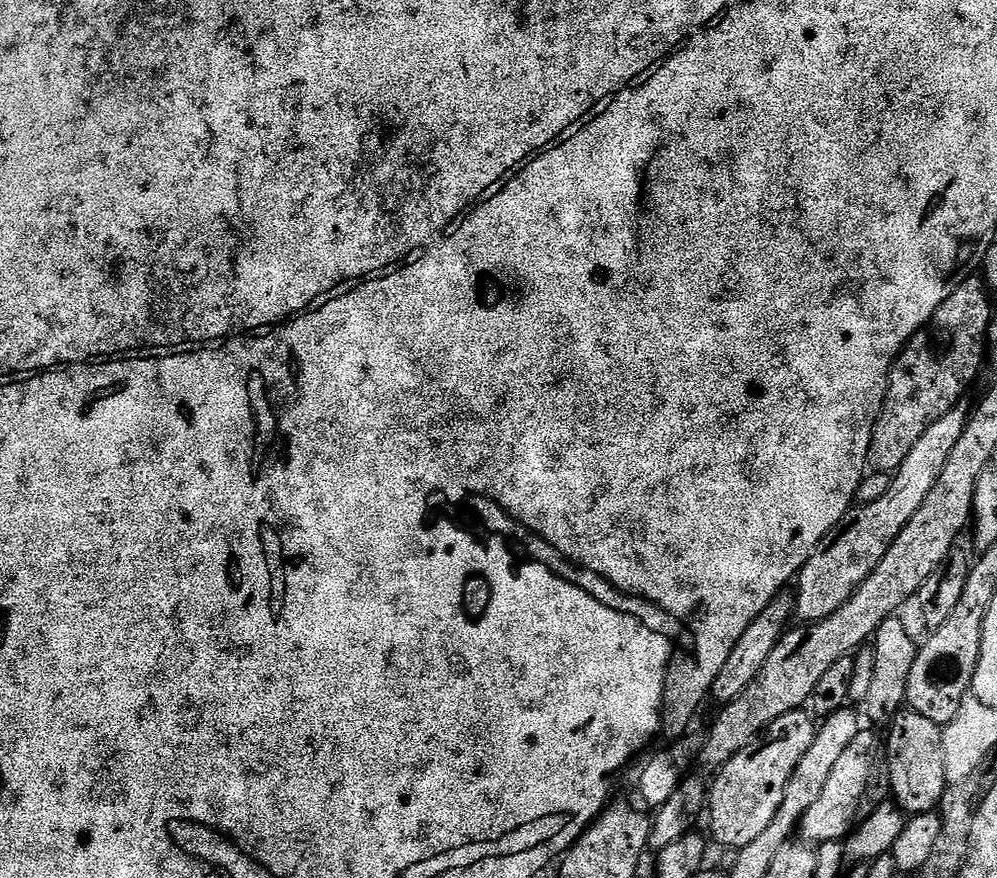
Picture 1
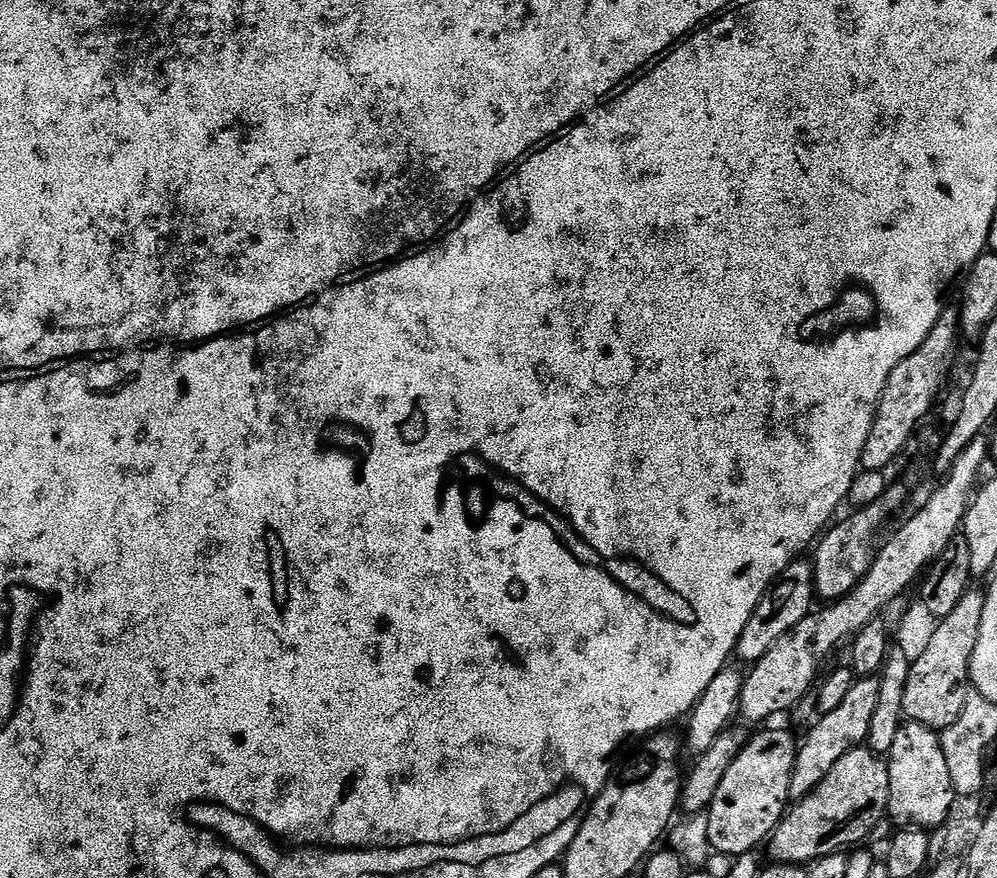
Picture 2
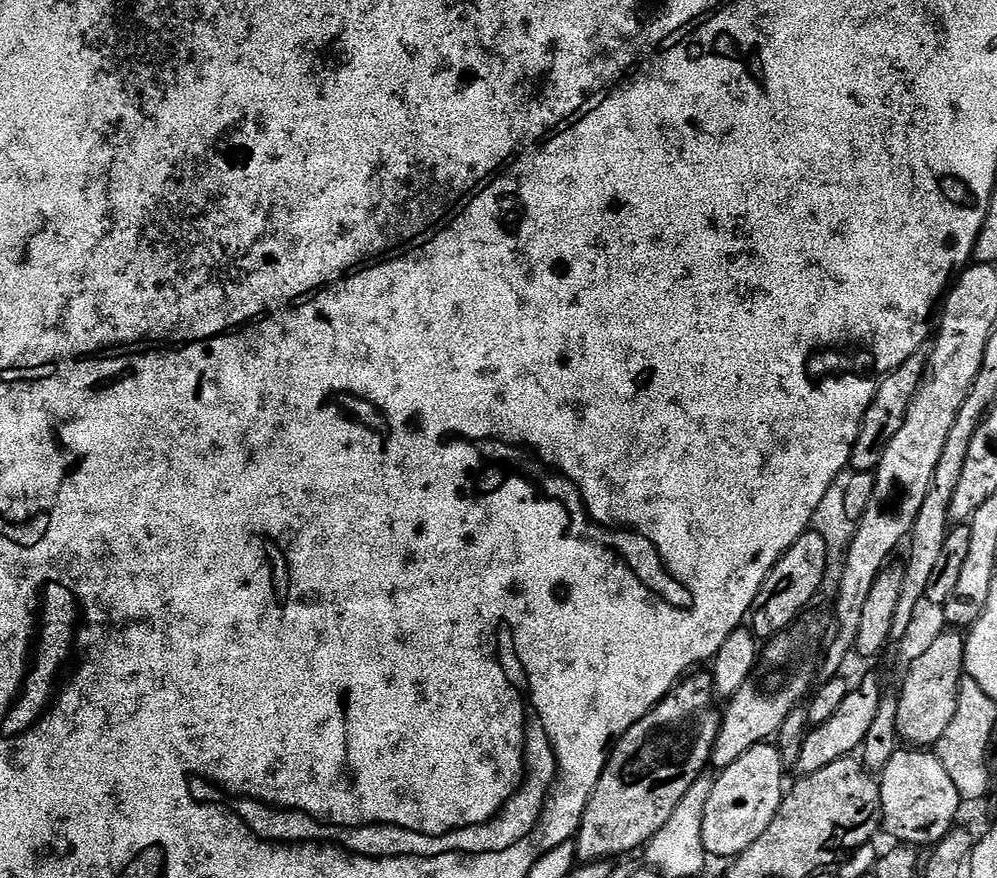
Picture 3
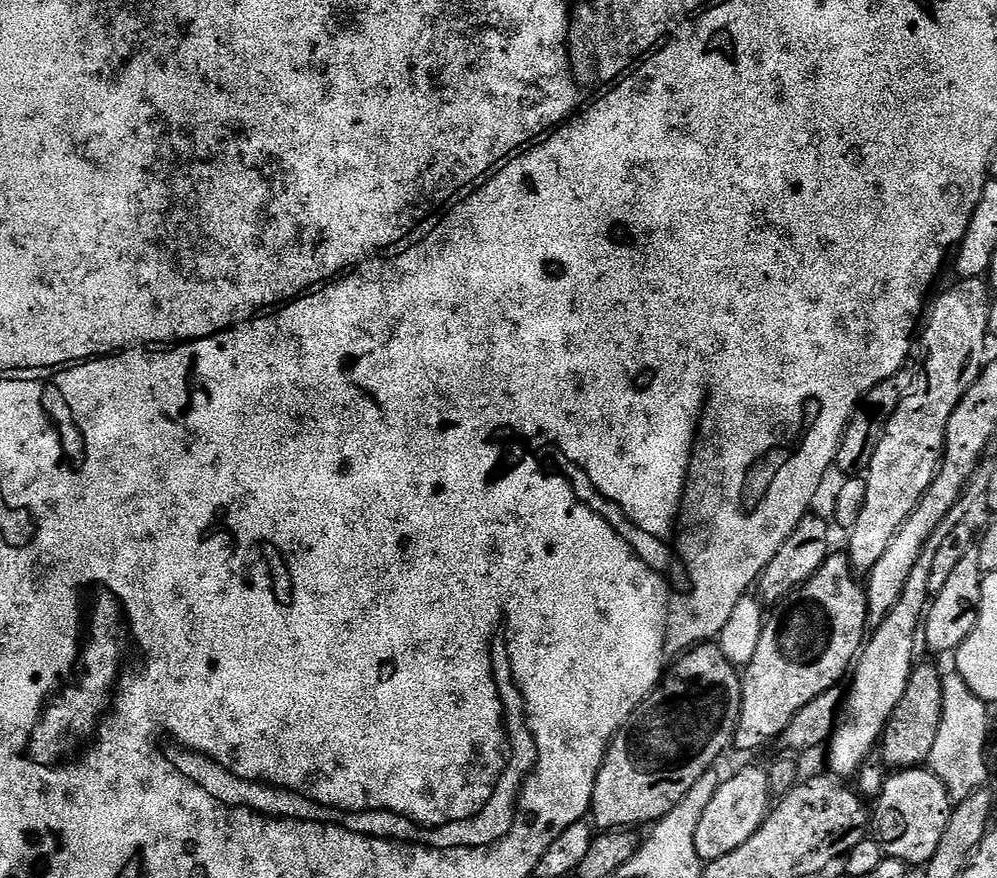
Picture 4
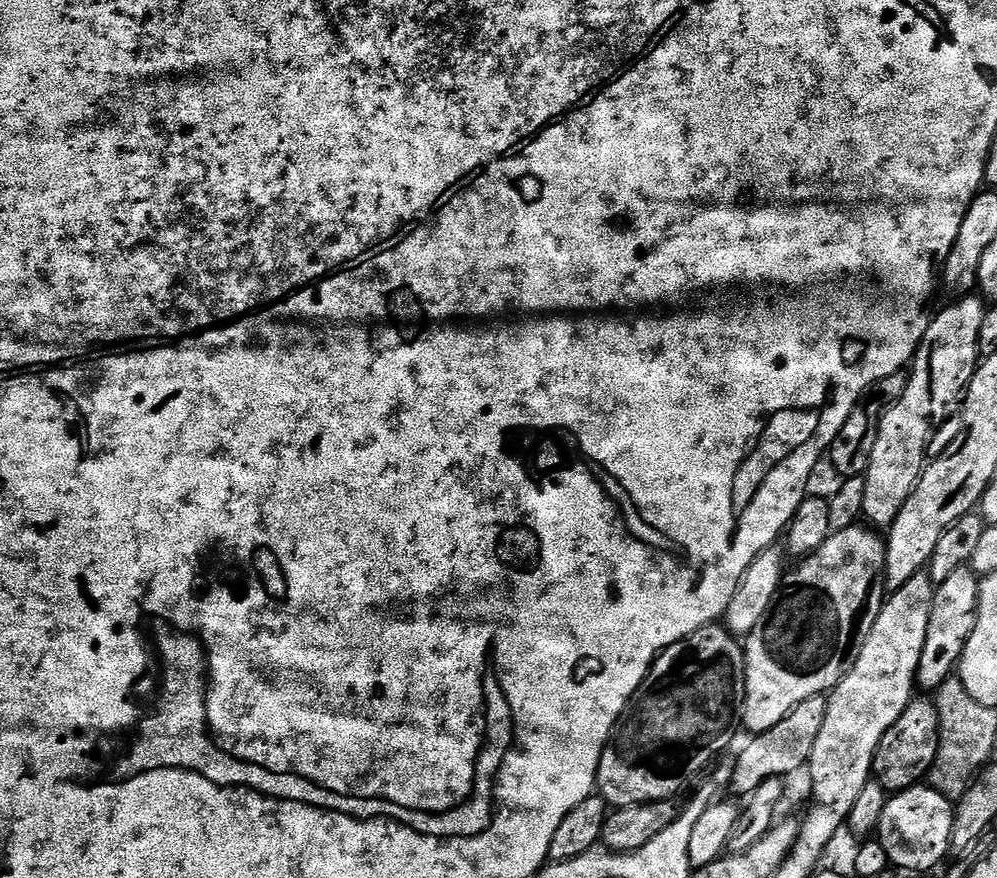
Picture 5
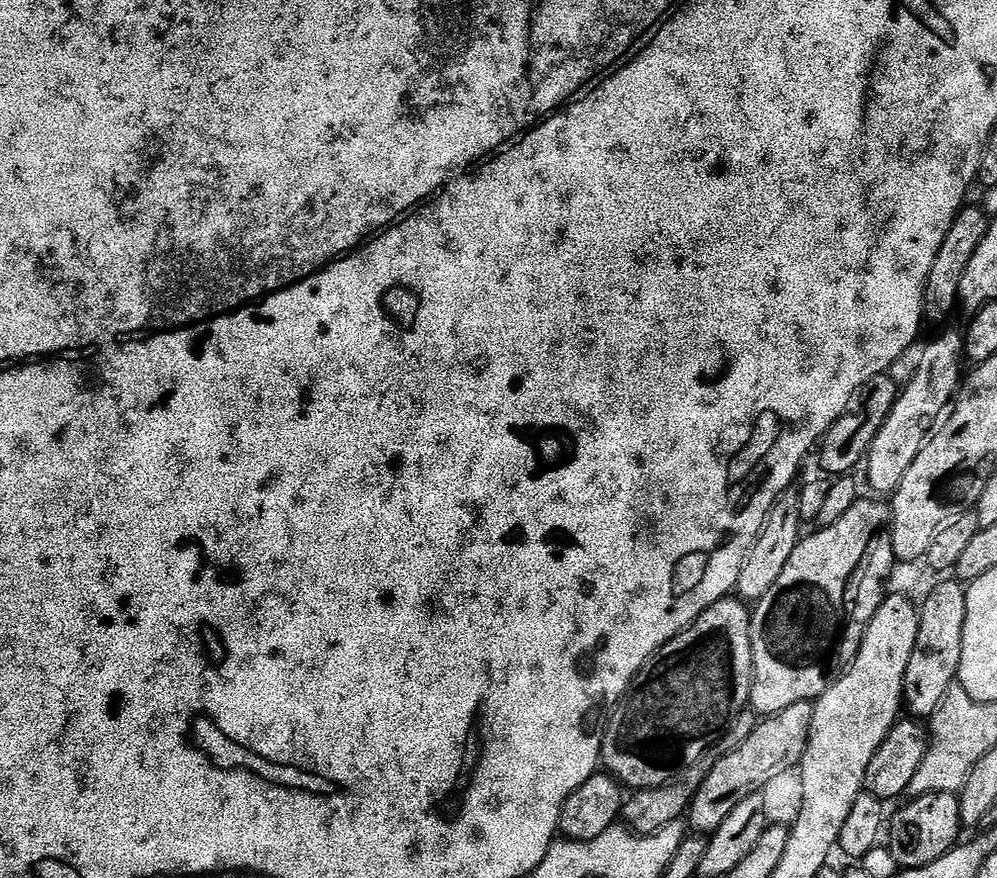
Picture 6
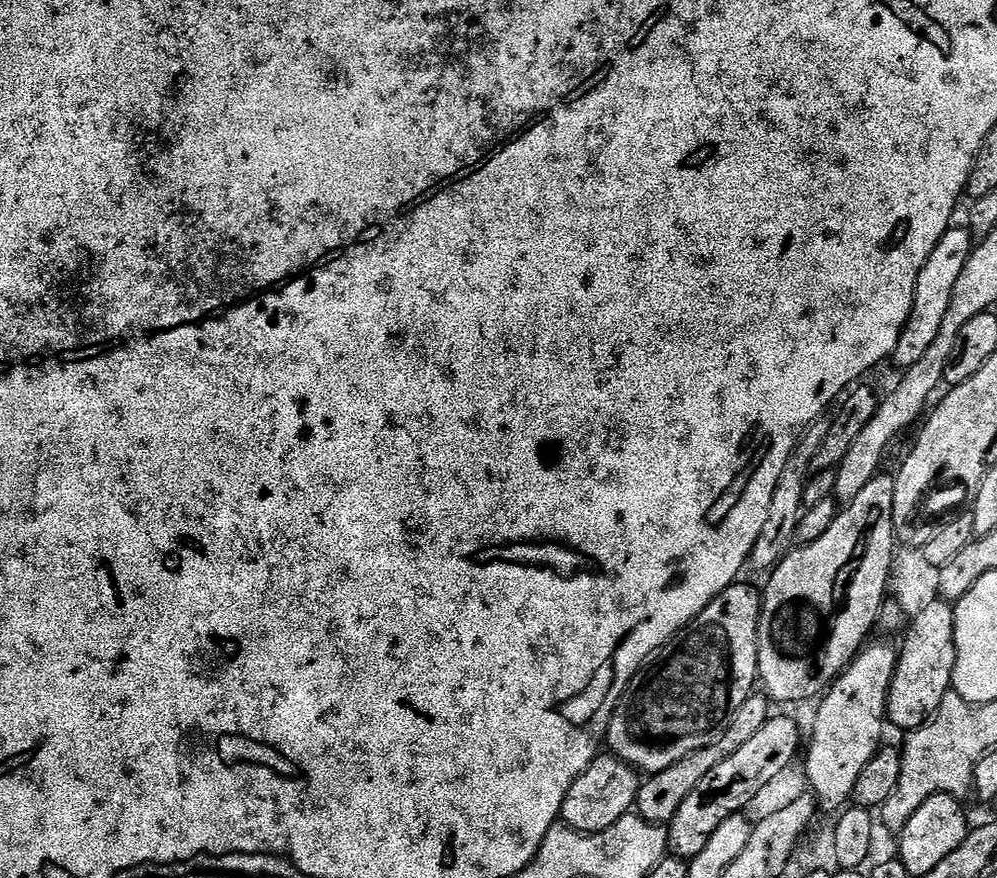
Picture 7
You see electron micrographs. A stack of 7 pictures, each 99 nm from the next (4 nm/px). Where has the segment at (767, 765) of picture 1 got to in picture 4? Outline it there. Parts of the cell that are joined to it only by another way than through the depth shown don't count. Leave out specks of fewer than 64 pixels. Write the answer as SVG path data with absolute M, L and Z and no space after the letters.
M763 767L744 768L734 773L729 780L728 777L721 779L714 798L710 798L698 822L696 845L701 861L717 860L722 858L722 854L730 854L730 850L738 850L742 842L749 840L764 825L773 800L772 787Z

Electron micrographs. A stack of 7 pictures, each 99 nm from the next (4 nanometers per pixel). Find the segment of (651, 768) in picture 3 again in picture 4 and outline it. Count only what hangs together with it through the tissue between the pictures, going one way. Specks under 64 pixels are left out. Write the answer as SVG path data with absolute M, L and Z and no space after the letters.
M719 643L697 644L695 648L690 648L683 653L671 665L670 670L665 672L663 680L656 685L654 691L638 705L634 715L612 737L612 743L608 746L608 753L604 755L604 765L600 767L600 773L594 782L594 794L592 795L592 807L590 809L591 823L600 830L632 830L637 827L635 824L651 826L666 814L670 814L670 810L674 806L678 806L678 802L682 802L684 795L694 787L694 782L698 782L698 778L702 778L702 774L713 771L717 767L716 759L727 750L728 744L730 748L736 735L736 726L740 722L740 704L742 701L744 701L744 685L741 673L738 671L737 665L731 664L726 658L726 654L722 654Z

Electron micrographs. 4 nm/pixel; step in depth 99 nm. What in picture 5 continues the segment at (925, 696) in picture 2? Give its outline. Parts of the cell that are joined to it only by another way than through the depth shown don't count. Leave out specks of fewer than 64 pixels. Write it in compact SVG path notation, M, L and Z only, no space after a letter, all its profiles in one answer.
M913 698L898 714L898 722L882 734L882 742L878 742L878 750L872 759L872 776L889 794L901 792L906 788L915 788L931 773L940 745L940 715L936 709L936 701L932 698L920 700Z

